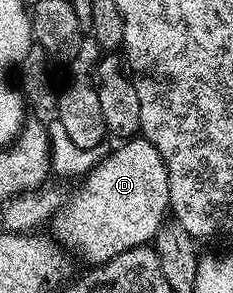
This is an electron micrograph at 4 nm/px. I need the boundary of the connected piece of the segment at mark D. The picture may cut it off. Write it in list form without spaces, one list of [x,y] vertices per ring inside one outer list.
[[[126,138],[119,144],[122,145],[115,147],[98,165],[85,173],[86,181],[71,196],[69,193],[52,221],[53,239],[63,249],[71,253],[79,252],[90,266],[108,262],[116,258],[116,254],[124,254],[124,250],[149,245],[160,226],[166,223],[170,212],[168,170],[164,166],[164,158],[160,158],[160,150],[156,150],[156,146],[144,138]]]

